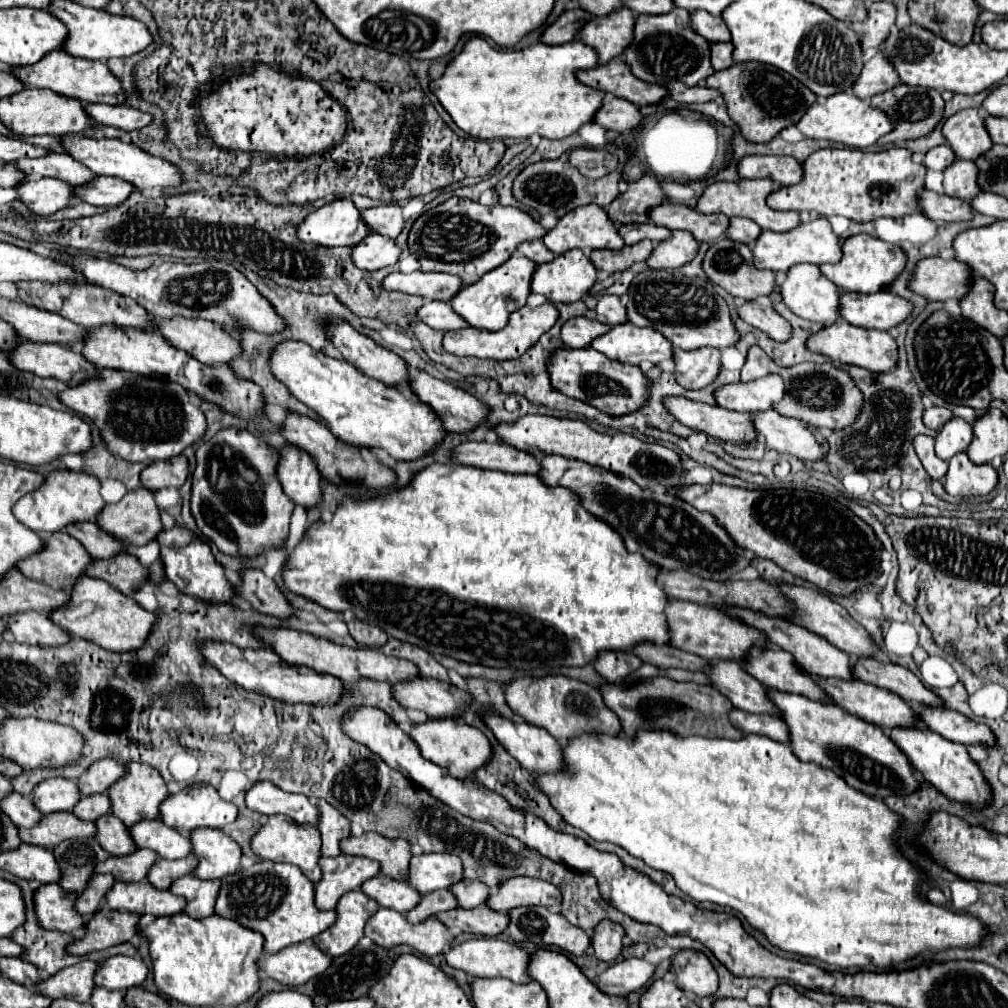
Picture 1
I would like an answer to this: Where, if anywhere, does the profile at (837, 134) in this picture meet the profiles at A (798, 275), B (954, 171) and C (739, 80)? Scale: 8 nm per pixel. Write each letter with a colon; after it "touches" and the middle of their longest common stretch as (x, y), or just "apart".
A: apart
B: apart
C: touches (805, 113)

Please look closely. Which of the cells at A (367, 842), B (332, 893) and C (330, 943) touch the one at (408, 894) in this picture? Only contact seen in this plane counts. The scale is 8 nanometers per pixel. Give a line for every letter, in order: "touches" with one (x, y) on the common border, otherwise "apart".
A: touches (394, 878)
B: touches (370, 879)
C: touches (371, 898)

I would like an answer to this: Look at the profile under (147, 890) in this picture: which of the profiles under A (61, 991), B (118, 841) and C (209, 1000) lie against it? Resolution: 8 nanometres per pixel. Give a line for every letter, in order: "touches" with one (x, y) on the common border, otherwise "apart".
A: apart
B: apart
C: touches (170, 915)

